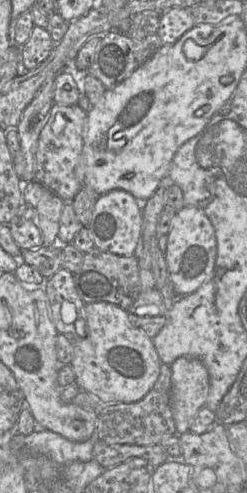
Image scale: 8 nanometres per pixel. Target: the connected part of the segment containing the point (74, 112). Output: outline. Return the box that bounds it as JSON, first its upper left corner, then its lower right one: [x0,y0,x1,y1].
[35,104,87,202]

